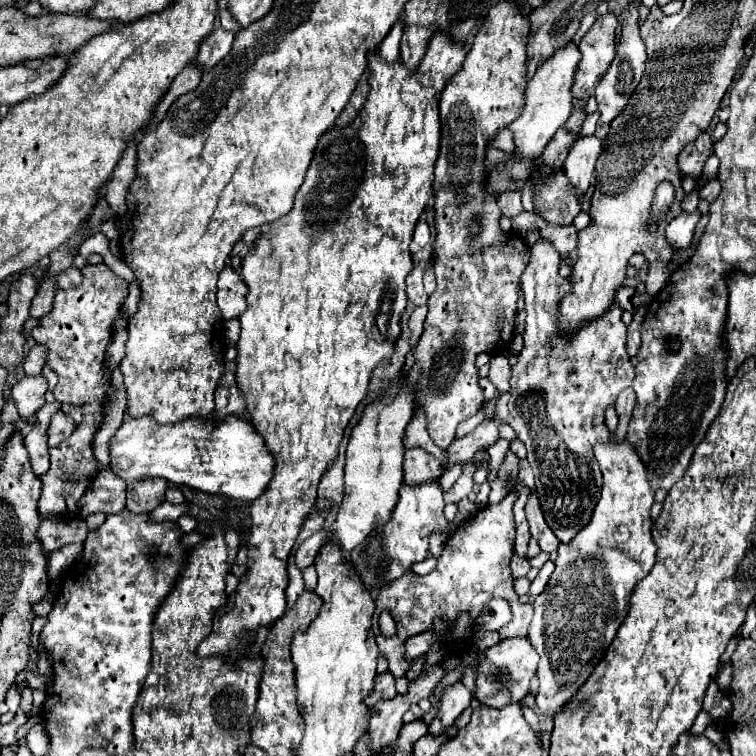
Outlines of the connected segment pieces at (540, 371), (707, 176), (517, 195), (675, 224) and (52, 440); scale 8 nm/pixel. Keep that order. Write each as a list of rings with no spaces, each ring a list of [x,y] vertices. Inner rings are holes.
[[[541,240],[539,248],[531,248],[531,260],[521,276],[527,320],[523,348],[513,364],[511,390],[499,396],[493,418],[483,420],[471,434],[451,442],[445,466],[469,462],[475,452],[495,444],[495,428],[509,424],[527,448],[543,516],[555,536],[565,544],[589,524],[599,500],[601,472],[593,456],[593,446],[597,440],[609,438],[605,410],[615,404],[621,390],[631,386],[635,366],[627,354],[627,326],[621,322],[617,302],[603,316],[583,324],[573,338],[565,340],[557,334],[557,302],[569,292],[569,282],[557,272],[559,260],[559,254]]]
[[[711,155],[702,171],[700,179],[705,183],[715,179],[717,177],[720,161],[715,155]]]
[[[501,192],[501,196],[497,196],[497,204],[501,212],[509,218],[515,218],[519,212],[523,212],[521,192]]]
[[[699,210],[693,212],[693,214],[687,214],[683,212],[681,216],[673,218],[671,224],[667,226],[665,234],[667,234],[667,240],[671,242],[673,248],[689,248],[691,246],[691,238],[693,238],[693,232],[695,232],[695,226],[697,222],[701,220],[701,214]]]
[[[57,412],[51,418],[51,426],[49,426],[49,446],[59,446],[63,440],[67,440],[71,436],[75,428],[75,422],[71,416]]]

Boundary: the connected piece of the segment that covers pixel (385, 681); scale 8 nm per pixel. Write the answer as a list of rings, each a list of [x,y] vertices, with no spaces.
[[[383,672],[375,678],[375,688],[373,692],[369,694],[369,700],[367,704],[369,706],[375,706],[379,700],[391,700],[391,696],[395,696],[397,690],[395,690],[395,678],[391,672]]]

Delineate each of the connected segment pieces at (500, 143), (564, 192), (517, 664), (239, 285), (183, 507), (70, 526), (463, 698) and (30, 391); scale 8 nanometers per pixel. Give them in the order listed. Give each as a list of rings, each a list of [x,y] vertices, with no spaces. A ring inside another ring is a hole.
[[[505,128],[505,132],[499,132],[497,138],[491,142],[495,148],[505,150],[505,152],[513,152],[513,132],[509,132],[509,128]]]
[[[565,170],[549,180],[541,180],[535,188],[535,210],[541,210],[541,218],[553,226],[569,226],[573,218],[581,212],[581,202],[573,192],[569,192],[569,180],[565,180]]]
[[[527,638],[501,640],[497,646],[485,652],[485,658],[477,668],[475,698],[489,708],[503,708],[507,704],[519,702],[529,692],[529,682],[535,676],[537,664],[539,664],[539,656]]]
[[[227,266],[219,274],[217,287],[217,304],[219,304],[223,319],[237,318],[247,308],[247,300],[245,300],[247,298],[247,284],[241,280],[237,270]]]
[[[161,502],[151,514],[153,520],[177,520],[179,516],[183,516],[187,512],[187,504],[169,504],[169,502]]]
[[[43,520],[37,528],[37,540],[45,552],[53,552],[65,544],[83,542],[87,532],[89,530],[83,520]]]
[[[453,684],[453,686],[447,686],[445,688],[445,694],[441,698],[441,704],[439,704],[439,712],[435,716],[435,720],[431,722],[429,726],[429,734],[431,736],[441,736],[447,732],[449,726],[455,724],[457,716],[469,708],[469,702],[471,702],[471,692],[461,684]]]
[[[25,376],[21,382],[13,386],[11,396],[23,420],[31,420],[37,414],[37,410],[43,408],[45,392],[47,392],[47,382],[43,376]]]

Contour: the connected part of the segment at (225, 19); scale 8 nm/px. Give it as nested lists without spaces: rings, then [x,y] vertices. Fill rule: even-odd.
[[[219,9],[218,16],[220,18],[221,26],[226,30],[231,30],[235,33],[241,30],[240,25],[227,9]]]

